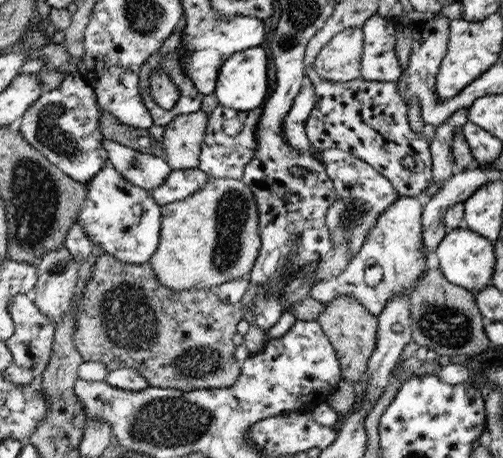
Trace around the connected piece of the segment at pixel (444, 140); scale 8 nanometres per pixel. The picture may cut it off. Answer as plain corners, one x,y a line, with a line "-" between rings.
462,108
447,118
441,127
437,127
435,137
429,142
434,182
443,184
457,171
452,155
452,140
454,132
461,130
467,122
468,108

